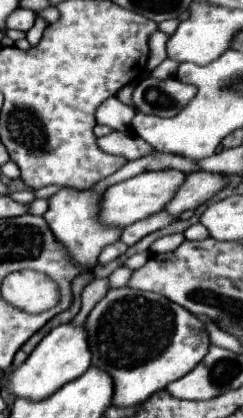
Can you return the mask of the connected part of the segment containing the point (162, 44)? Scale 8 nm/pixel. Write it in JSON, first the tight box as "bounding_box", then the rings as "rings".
{"bounding_box":[148,32,168,70],"rings":[[[154,32],[150,38],[150,58],[148,58],[148,70],[154,70],[164,58],[166,58],[166,40],[168,36],[164,32]]]}

